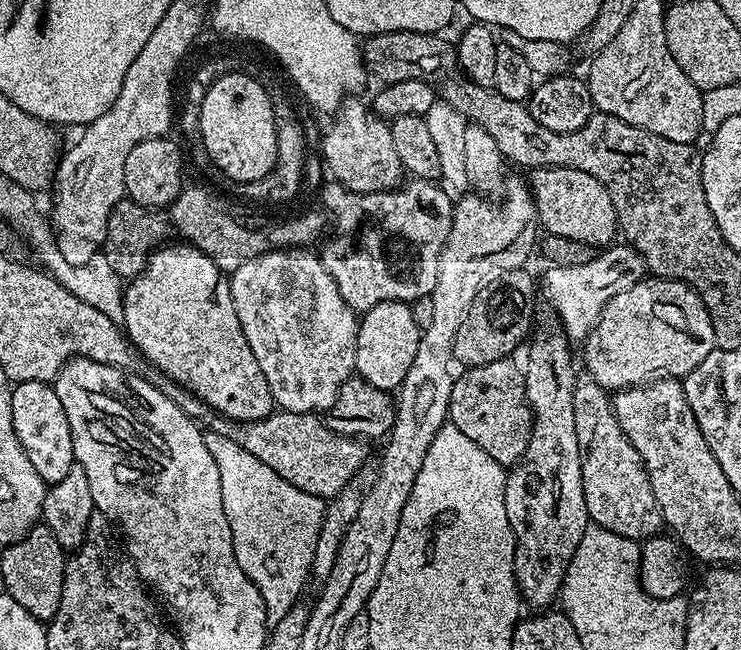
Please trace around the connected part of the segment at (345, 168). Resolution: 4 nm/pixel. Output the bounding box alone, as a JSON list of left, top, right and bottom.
[324,98,406,192]

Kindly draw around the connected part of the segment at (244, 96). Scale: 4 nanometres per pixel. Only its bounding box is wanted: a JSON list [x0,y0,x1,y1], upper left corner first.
[201,70,278,185]

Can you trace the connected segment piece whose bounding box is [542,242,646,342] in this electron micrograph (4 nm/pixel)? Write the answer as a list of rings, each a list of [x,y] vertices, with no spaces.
[[[620,242],[603,249],[593,260],[582,266],[549,267],[547,271],[544,284],[542,280],[542,296],[548,299],[549,306],[556,311],[555,319],[564,329],[569,341],[583,342],[598,322],[606,302],[610,302],[614,294],[645,279],[646,265],[635,248]]]

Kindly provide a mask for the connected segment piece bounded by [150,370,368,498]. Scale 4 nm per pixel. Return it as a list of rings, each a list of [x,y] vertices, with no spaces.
[[[153,371],[150,379],[152,385],[182,414],[196,421],[207,431],[223,434],[242,446],[242,450],[254,454],[258,462],[266,462],[274,474],[286,478],[290,486],[298,486],[298,490],[306,490],[306,494],[314,494],[321,498],[335,498],[343,488],[349,487],[352,480],[360,472],[360,467],[368,460],[368,448],[363,439],[354,436],[343,436],[334,430],[319,415],[311,412],[286,412],[274,410],[265,420],[231,420],[230,417],[215,412],[204,400],[196,397],[195,392],[187,392],[181,384],[172,381],[172,377],[163,372]]]

